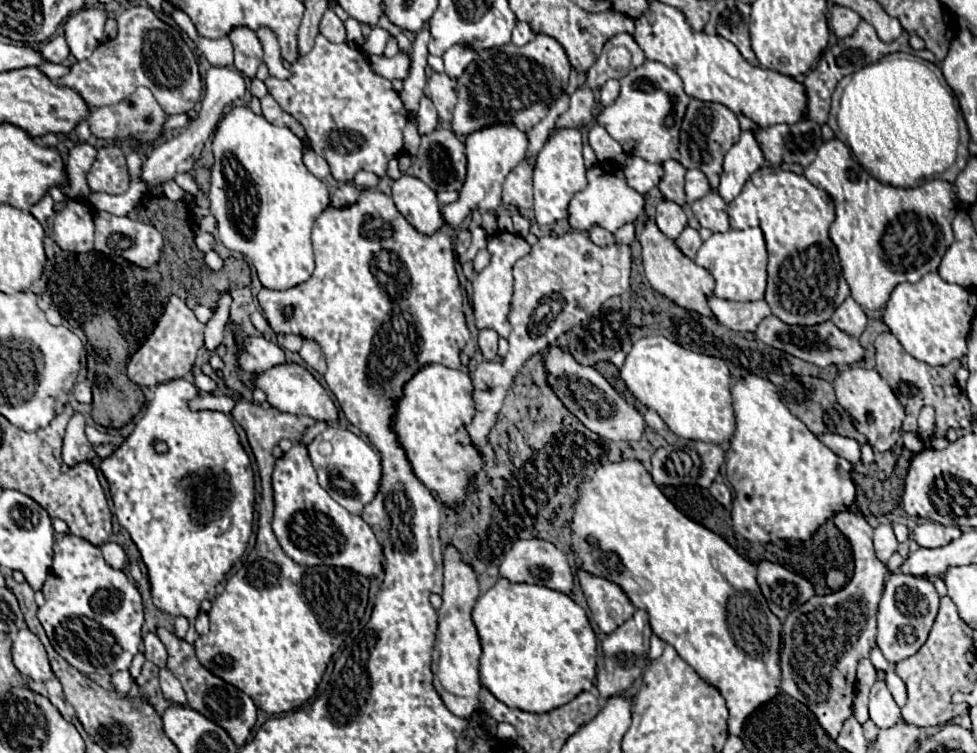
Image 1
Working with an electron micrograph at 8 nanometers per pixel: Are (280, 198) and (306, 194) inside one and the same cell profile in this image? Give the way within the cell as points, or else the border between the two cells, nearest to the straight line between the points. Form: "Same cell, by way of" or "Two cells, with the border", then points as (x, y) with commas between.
Same cell, by way of (293, 194)

